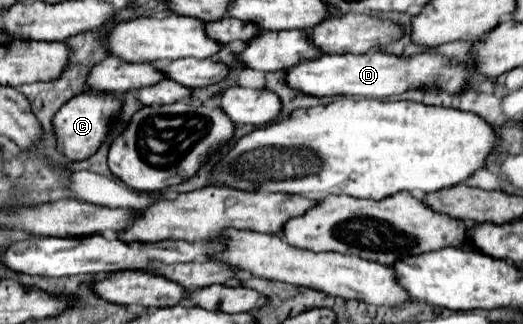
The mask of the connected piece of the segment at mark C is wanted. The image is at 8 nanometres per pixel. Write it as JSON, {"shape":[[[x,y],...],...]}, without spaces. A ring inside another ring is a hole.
{"shape":[[[77,93],[73,99],[69,99],[59,113],[53,119],[53,127],[57,131],[59,139],[59,151],[69,159],[69,161],[81,161],[89,159],[91,155],[97,153],[101,143],[105,141],[109,133],[109,125],[113,117],[121,111],[121,101],[115,95],[105,95],[105,93]]]}

